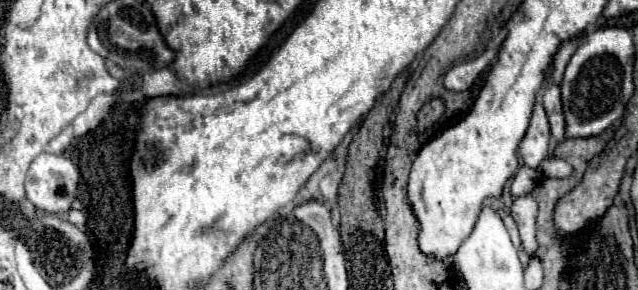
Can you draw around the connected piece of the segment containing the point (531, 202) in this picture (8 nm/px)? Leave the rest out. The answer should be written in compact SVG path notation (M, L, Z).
M531 193L515 197L511 203L511 217L519 227L519 235L525 251L531 255L537 249L535 241L535 219L537 219L537 201Z

